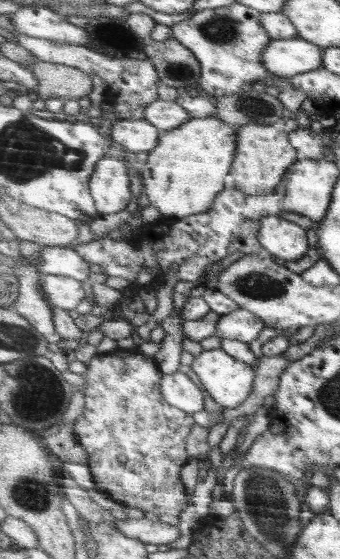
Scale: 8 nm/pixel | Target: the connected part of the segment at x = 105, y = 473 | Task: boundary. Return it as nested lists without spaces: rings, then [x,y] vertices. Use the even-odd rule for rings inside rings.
[[[123,349],[97,354],[83,377],[86,380],[87,404],[82,417],[77,418],[73,424],[73,435],[89,454],[89,465],[96,481],[106,487],[114,499],[120,497],[120,501],[128,503],[130,508],[154,512],[158,516],[167,514],[181,518],[191,504],[182,470],[194,460],[187,448],[193,428],[198,423],[194,414],[183,411],[166,400],[162,388],[165,375],[158,369],[155,357]]]

